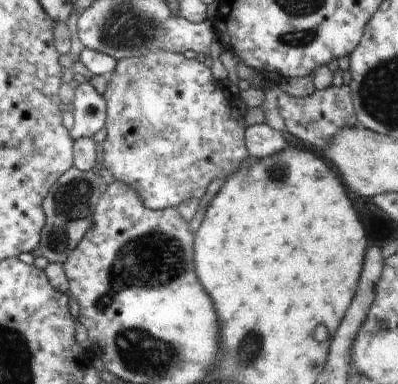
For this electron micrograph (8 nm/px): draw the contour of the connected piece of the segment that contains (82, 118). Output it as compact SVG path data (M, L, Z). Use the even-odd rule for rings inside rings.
M89 82L80 84L74 89L72 104L74 125L70 131L73 139L93 137L105 126L105 99Z

